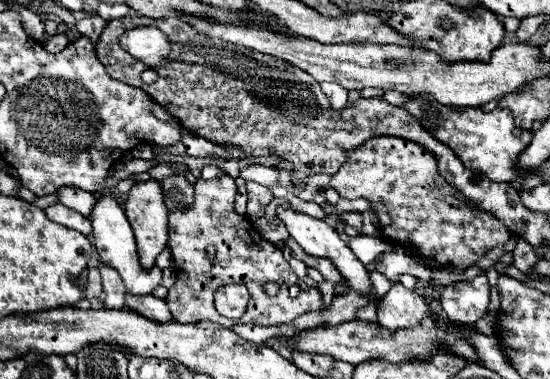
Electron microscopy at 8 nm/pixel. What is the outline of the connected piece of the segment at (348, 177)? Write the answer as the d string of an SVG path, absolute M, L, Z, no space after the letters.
M396 136L366 140L348 156L346 164L334 174L330 186L336 188L338 194L344 198L368 198L374 212L380 216L384 238L402 246L416 248L416 254L426 258L426 264L430 268L448 264L470 266L478 262L488 248L508 242L508 228L504 228L504 224L500 224L500 220L496 220L496 216L492 216L490 212L474 208L476 204L470 206L470 200L464 200L462 196L458 198L458 192L454 192L454 188L438 174L436 156L432 156L424 146L412 140L400 140Z

